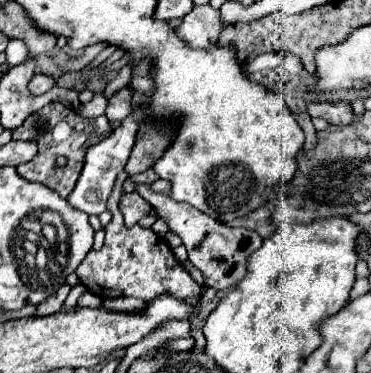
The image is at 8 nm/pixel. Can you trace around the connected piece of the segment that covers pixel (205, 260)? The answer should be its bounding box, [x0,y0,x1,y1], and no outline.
[135,184,261,290]

